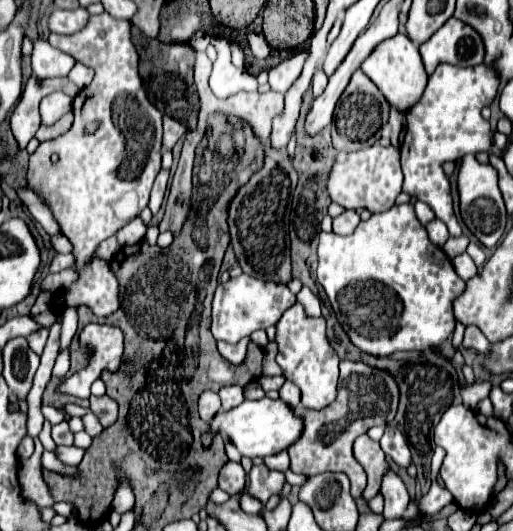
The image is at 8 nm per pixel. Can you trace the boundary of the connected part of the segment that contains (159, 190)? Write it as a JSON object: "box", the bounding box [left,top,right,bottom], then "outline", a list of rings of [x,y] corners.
{"box":[149,168,169,214],"outline":[[[161,168],[161,172],[159,172],[157,178],[155,178],[153,190],[151,190],[151,202],[149,202],[149,208],[151,208],[153,214],[157,214],[161,202],[163,202],[163,196],[165,196],[165,190],[167,190],[167,180],[169,180],[169,170]]]}

